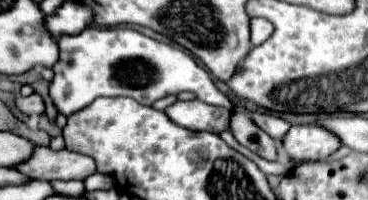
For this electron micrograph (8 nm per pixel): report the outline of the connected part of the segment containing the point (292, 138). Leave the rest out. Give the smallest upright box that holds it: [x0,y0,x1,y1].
[283,125,341,161]

